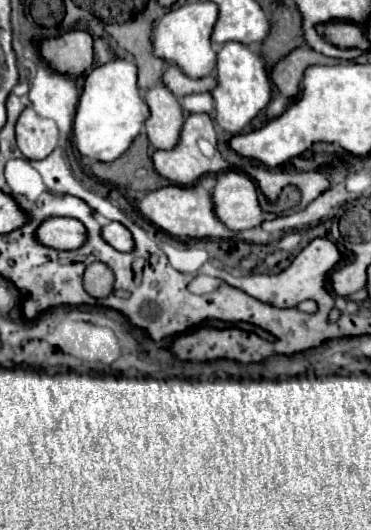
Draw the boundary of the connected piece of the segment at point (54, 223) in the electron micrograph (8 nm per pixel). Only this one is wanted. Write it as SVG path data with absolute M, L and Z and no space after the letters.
M48 218L38 228L38 240L54 250L76 250L84 244L86 226L76 218Z

